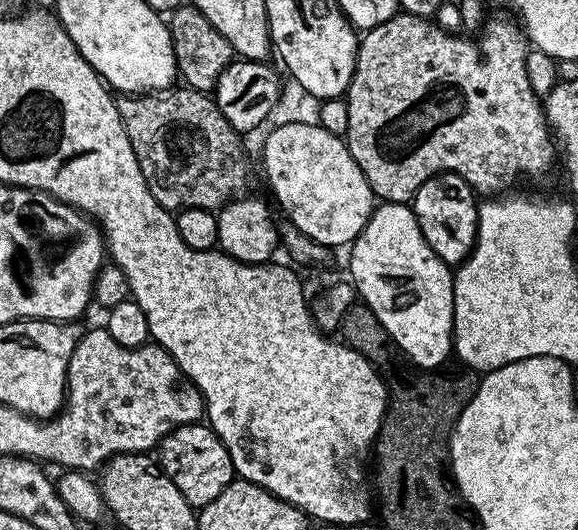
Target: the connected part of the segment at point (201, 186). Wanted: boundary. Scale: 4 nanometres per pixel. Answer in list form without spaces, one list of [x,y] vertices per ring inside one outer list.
[[[189,87],[169,90],[165,93],[123,94],[116,99],[118,113],[129,137],[133,154],[137,157],[141,172],[145,174],[150,193],[158,204],[170,212],[184,208],[218,211],[224,204],[242,195],[249,182],[249,162],[241,142],[242,137],[226,122],[220,108],[208,94],[193,91]]]

